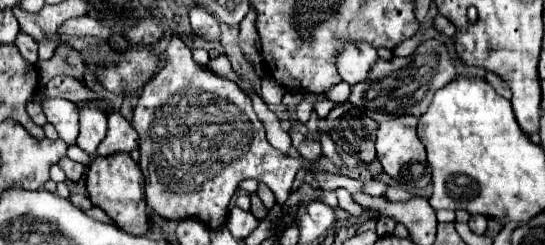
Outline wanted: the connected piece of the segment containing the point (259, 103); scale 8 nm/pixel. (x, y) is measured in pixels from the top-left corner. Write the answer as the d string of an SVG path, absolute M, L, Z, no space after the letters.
M248 93L248 95L250 95L250 99L252 99L252 103L254 103L254 111L256 111L258 119L260 119L260 121L264 123L264 127L266 127L268 141L270 141L280 153L286 153L286 155L288 155L288 151L290 151L290 135L280 129L278 117L266 107L266 103L260 99L260 95L256 95L256 93Z

